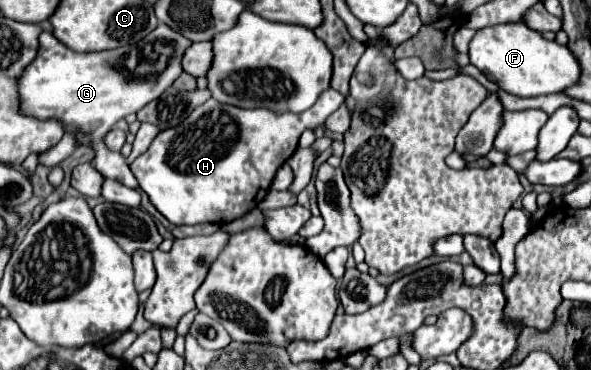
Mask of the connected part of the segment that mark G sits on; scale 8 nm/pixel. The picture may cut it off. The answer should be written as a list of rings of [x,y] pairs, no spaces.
[[[161,23],[155,31],[151,31],[147,37],[143,37],[143,41],[135,45],[139,49],[141,69],[147,67],[147,71],[143,77],[131,75],[131,79],[127,79],[115,65],[123,55],[129,53],[129,47],[97,53],[75,53],[57,41],[51,33],[43,31],[39,35],[37,57],[31,61],[31,65],[25,67],[23,77],[17,81],[19,109],[21,113],[37,119],[57,119],[63,125],[63,131],[71,133],[77,139],[77,145],[85,145],[95,151],[97,171],[103,173],[103,177],[137,189],[137,179],[133,177],[127,159],[121,153],[109,151],[103,139],[119,119],[139,111],[173,85],[173,81],[183,73],[181,57],[189,45],[189,39]]]

